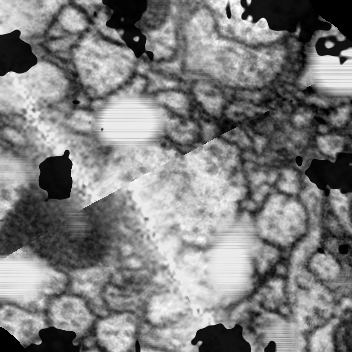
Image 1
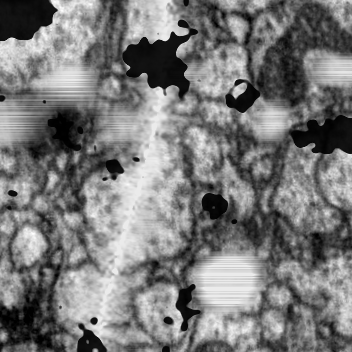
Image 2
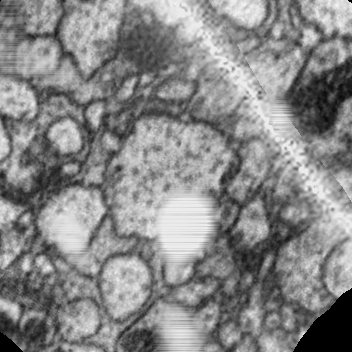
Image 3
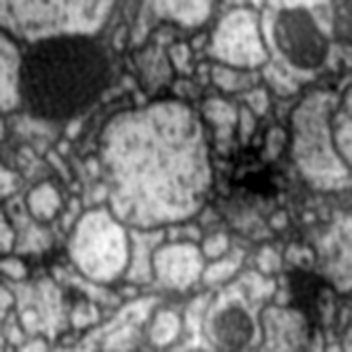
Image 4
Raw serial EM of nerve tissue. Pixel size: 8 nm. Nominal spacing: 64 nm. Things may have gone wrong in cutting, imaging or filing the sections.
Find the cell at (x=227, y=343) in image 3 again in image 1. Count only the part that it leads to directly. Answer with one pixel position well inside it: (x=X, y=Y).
(x=339, y=118)

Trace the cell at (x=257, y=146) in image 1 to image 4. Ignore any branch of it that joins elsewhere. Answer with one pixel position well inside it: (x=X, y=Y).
(x=275, y=138)

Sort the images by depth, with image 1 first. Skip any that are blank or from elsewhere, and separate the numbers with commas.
1, 4, 2, 3

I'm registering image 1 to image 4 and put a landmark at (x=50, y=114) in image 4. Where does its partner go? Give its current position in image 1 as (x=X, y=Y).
(x=96, y=253)

